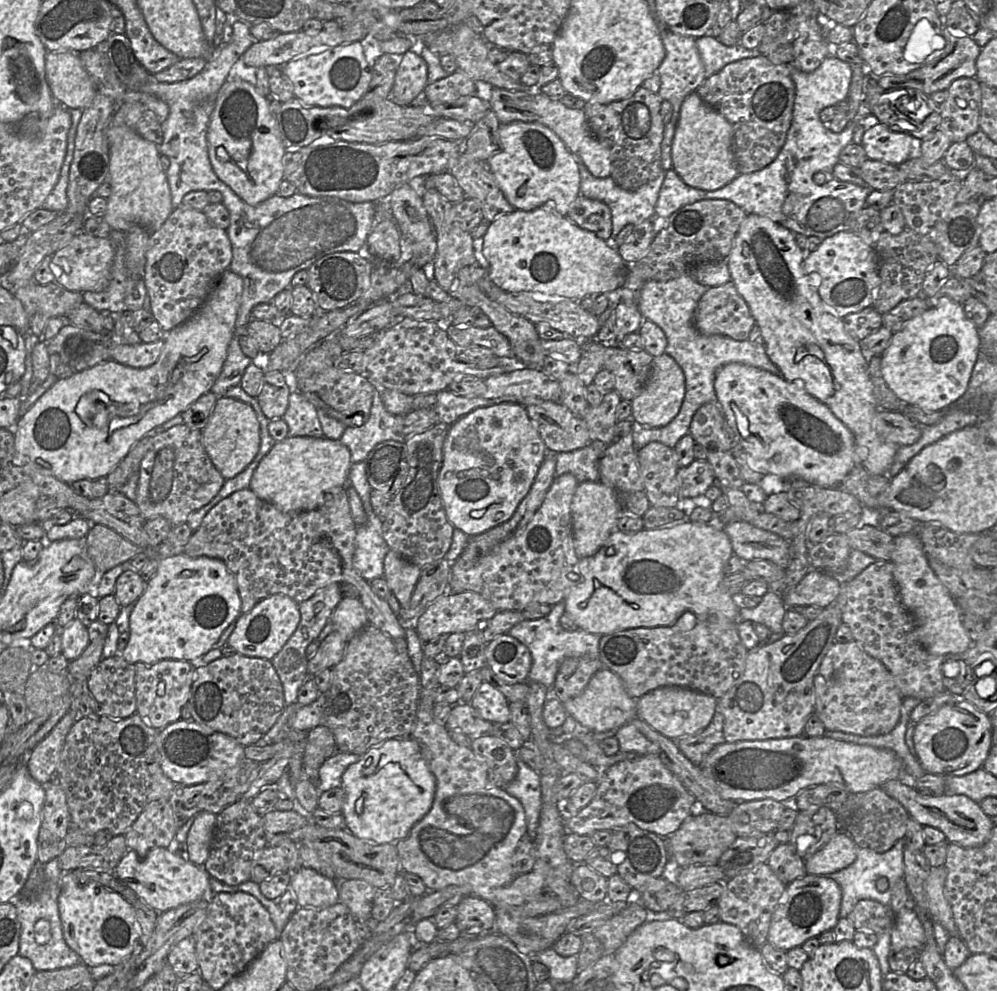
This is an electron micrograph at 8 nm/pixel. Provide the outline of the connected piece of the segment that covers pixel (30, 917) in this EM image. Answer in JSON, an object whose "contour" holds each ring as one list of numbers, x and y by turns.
{"contour":[[58,857,45,863,43,870,43,888,38,895,34,898,28,898,19,893,9,901,15,906,20,923,18,954,28,958,36,971,71,967,81,962,79,955,67,945,63,937,58,907,62,870,59,866]]}

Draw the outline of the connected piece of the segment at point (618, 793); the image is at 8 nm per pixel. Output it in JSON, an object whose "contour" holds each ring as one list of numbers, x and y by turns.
{"contour":[[638,755,600,770,591,802,577,815,566,818,569,832,591,836,598,830,613,831,633,823,642,830,667,838,699,806,696,798,664,765,659,755]]}

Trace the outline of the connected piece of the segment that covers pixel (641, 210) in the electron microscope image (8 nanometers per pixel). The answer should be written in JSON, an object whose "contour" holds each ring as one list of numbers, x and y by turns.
{"contour":[[578,156,573,157,578,164,580,172,580,194,589,199,599,200,605,203,611,210,611,238,613,240,627,224,636,225,650,219,655,211,659,192,664,181,665,171,662,171,654,180,641,186,640,188,633,191,628,191,619,187,611,176,606,178,594,177]]}

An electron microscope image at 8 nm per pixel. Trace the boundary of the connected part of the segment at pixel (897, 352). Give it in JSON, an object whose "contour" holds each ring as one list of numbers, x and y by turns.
{"contour":[[943,298,938,305,929,307,893,333,889,345,881,354,881,373,886,385,905,403,924,411,947,410,966,391,978,353,978,328,966,317,962,304]]}

